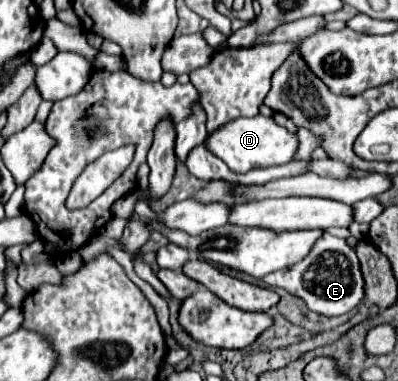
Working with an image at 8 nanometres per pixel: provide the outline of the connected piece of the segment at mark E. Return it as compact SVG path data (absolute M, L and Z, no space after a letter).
M323 234L319 242L311 248L303 262L297 262L293 268L271 272L263 278L265 284L273 288L283 288L289 294L301 298L309 310L323 316L339 316L355 310L363 302L363 276L359 270L357 254L343 238Z

